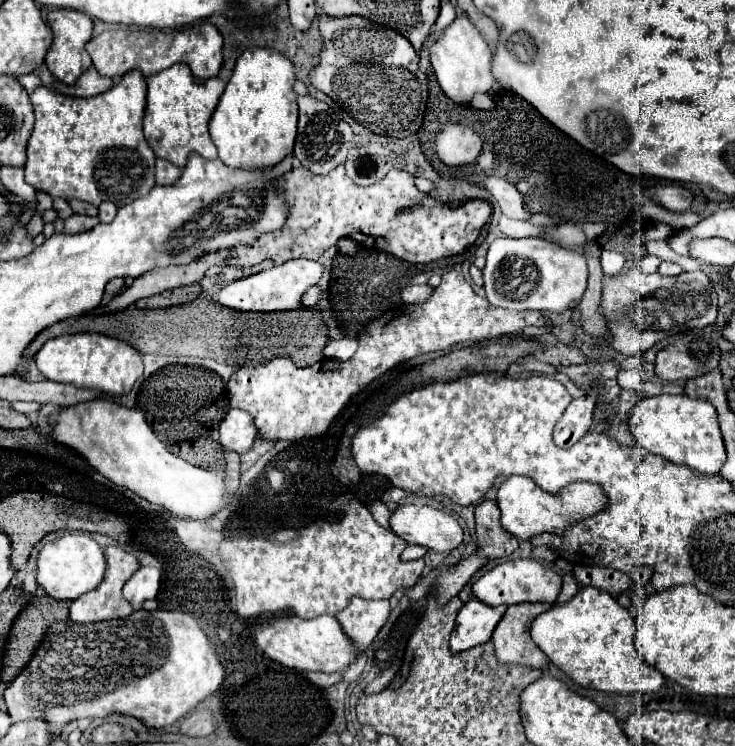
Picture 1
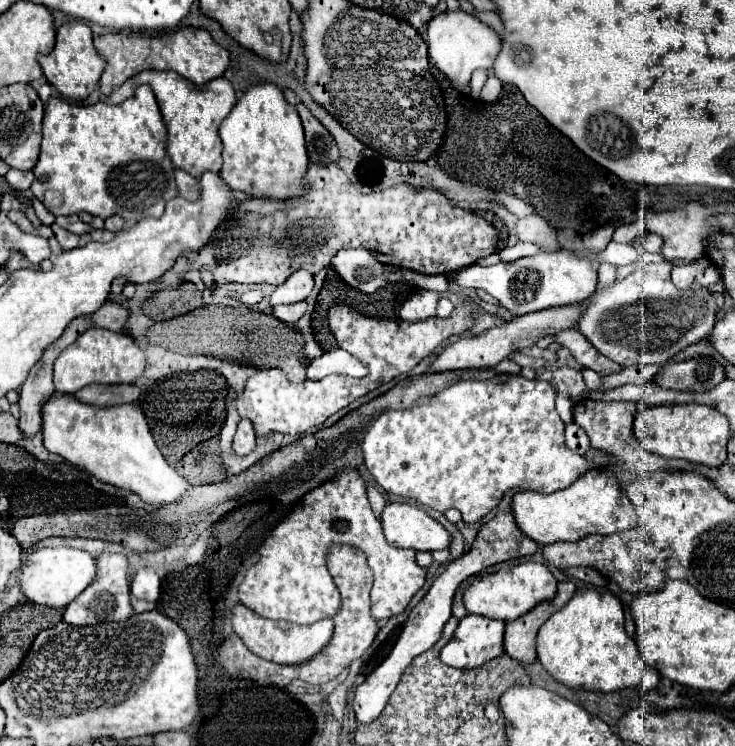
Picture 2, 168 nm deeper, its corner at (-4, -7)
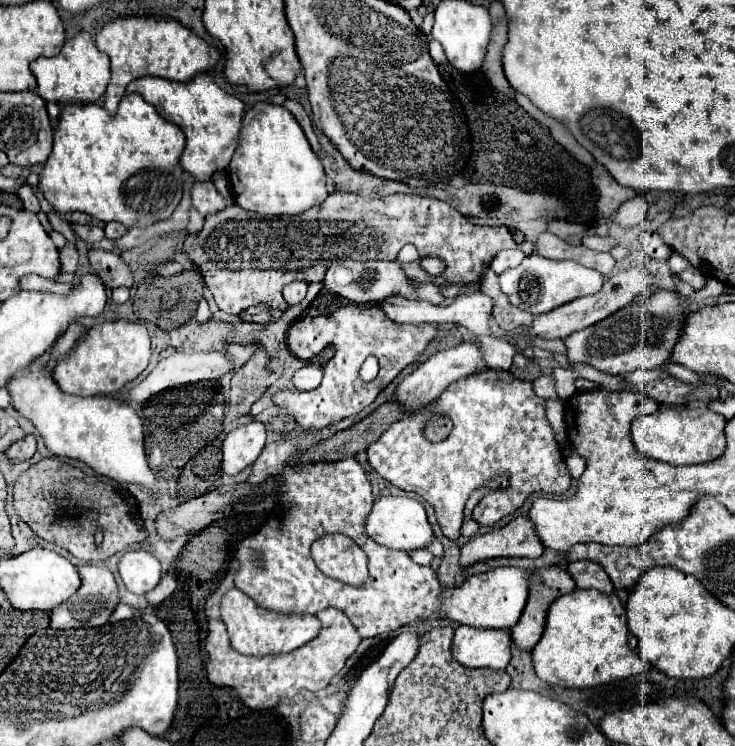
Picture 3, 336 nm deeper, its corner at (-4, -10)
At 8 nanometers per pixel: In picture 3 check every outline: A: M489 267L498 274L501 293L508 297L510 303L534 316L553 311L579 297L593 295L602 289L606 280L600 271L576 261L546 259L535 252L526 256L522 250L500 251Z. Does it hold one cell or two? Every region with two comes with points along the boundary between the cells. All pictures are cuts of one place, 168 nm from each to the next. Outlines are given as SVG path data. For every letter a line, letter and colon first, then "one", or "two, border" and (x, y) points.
A: two, border (526, 257), (517, 265), (506, 268), (498, 274)

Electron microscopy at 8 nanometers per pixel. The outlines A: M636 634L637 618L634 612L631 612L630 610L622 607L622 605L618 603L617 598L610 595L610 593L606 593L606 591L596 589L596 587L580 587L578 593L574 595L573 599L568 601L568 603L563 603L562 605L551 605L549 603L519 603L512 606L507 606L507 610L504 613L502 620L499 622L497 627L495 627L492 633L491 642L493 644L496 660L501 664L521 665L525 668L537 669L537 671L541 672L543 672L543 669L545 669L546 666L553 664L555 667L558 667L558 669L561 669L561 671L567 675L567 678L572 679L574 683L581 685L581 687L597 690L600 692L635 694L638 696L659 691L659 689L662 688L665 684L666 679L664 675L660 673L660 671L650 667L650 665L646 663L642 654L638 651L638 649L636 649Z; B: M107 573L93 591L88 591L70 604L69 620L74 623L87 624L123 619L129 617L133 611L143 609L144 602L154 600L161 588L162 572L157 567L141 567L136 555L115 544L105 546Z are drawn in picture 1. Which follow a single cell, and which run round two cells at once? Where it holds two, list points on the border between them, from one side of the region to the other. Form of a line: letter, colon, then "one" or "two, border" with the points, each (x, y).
A: two, border (552, 605), (542, 612), (529, 626), (530, 638), (543, 652), (549, 663)
B: two, border (140, 567), (122, 586), (122, 596), (133, 610)

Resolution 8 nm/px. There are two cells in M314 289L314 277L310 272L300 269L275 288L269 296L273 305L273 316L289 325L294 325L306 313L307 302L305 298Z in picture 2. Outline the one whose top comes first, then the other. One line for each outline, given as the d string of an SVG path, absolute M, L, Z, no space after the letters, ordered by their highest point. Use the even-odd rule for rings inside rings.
M300 269L293 272L284 284L275 288L275 291L269 296L268 302L273 307L302 302L309 296L312 289L314 289L313 275L304 269Z
M295 302L295 304L277 305L273 307L273 316L289 325L294 325L306 313L307 302Z

